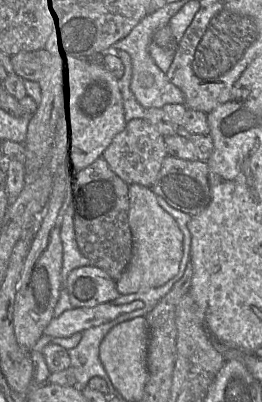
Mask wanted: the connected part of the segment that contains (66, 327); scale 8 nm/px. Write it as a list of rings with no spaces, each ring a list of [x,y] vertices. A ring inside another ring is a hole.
[[[140,300],[128,304],[116,305],[103,303],[94,307],[75,307],[52,318],[43,331],[43,335],[52,338],[70,337],[76,333],[110,322],[118,316],[142,309],[144,302]]]

